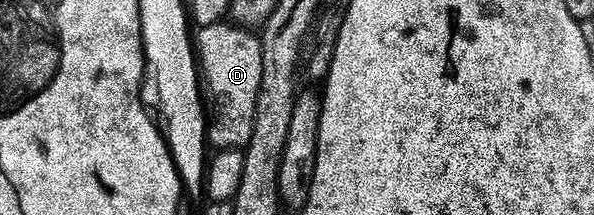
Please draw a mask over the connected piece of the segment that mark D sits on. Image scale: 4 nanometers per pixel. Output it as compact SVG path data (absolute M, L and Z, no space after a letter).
M226 20L197 27L193 35L192 45L204 79L204 90L210 93L206 137L215 151L242 150L250 143L256 116L256 96L260 92L258 39L257 33Z

